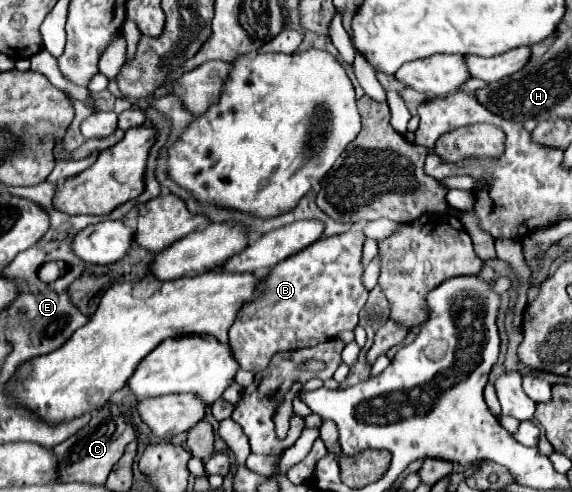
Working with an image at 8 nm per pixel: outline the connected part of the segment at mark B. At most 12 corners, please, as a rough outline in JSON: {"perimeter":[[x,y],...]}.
{"perimeter":[[362,233],[270,269],[228,331],[240,369],[358,325]]}

